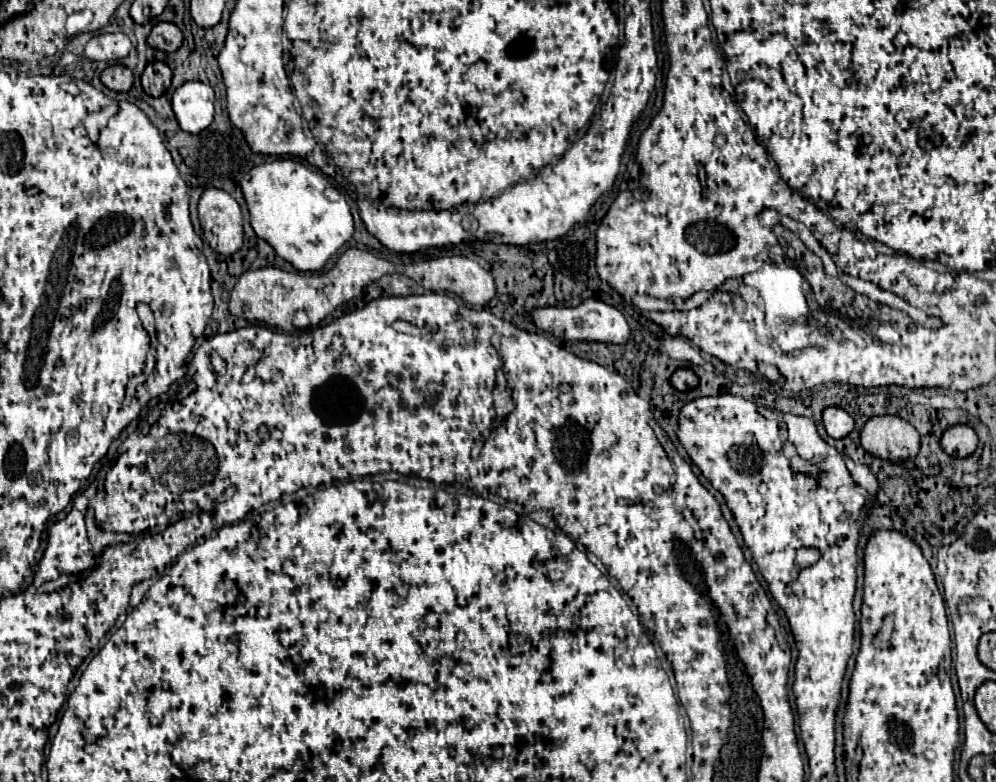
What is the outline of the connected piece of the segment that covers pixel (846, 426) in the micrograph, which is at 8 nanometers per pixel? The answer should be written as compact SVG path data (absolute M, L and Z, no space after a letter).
M828 406L824 410L824 426L832 438L844 438L854 430L854 420L846 410L838 406Z

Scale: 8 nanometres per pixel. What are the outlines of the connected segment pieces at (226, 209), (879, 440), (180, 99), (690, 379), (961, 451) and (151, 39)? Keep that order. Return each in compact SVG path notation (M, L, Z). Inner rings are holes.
M208 188L198 204L200 224L210 248L222 256L234 254L244 240L238 202L224 190Z
M874 416L860 432L862 448L874 456L898 462L914 458L920 450L920 434L900 416Z
M186 82L172 96L172 110L180 128L188 134L198 134L212 124L214 90L204 82Z
M678 368L678 370L672 374L670 382L672 382L672 386L674 386L676 390L688 392L688 390L692 390L692 388L698 386L698 376L694 374L692 368Z
M954 424L954 426L944 430L940 444L942 444L946 454L950 454L954 458L964 458L964 456L970 456L976 450L978 436L970 426Z
M158 22L148 36L148 44L162 52L176 52L182 46L182 32L172 22Z

